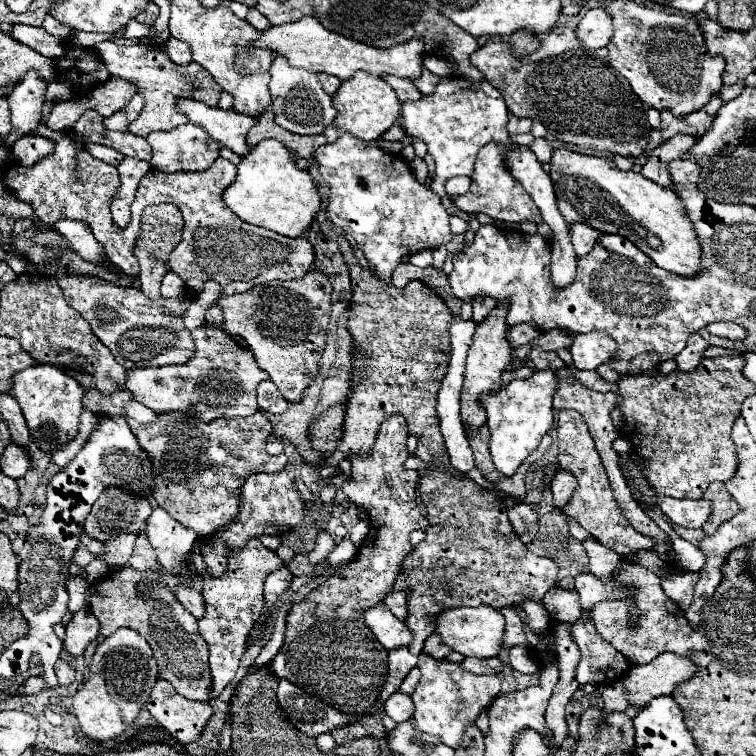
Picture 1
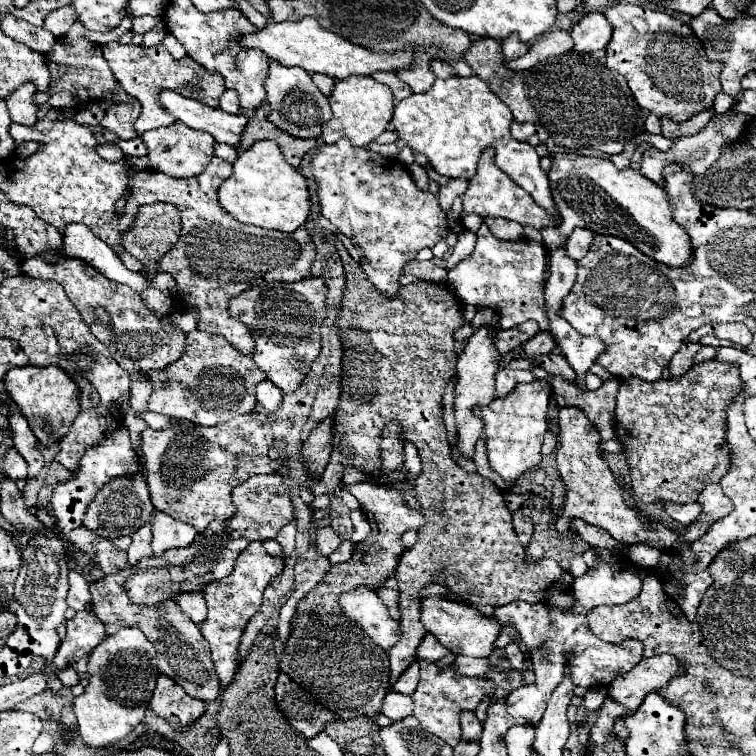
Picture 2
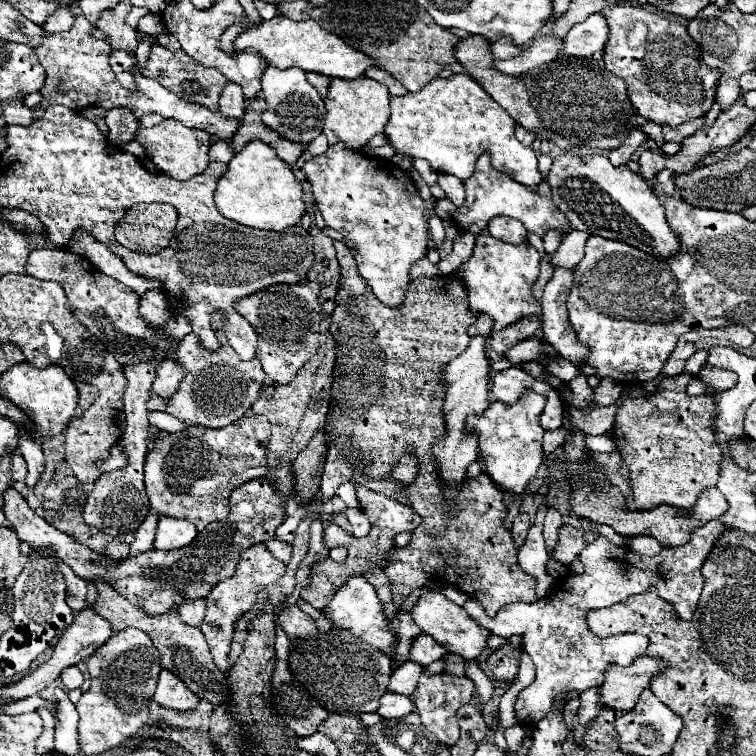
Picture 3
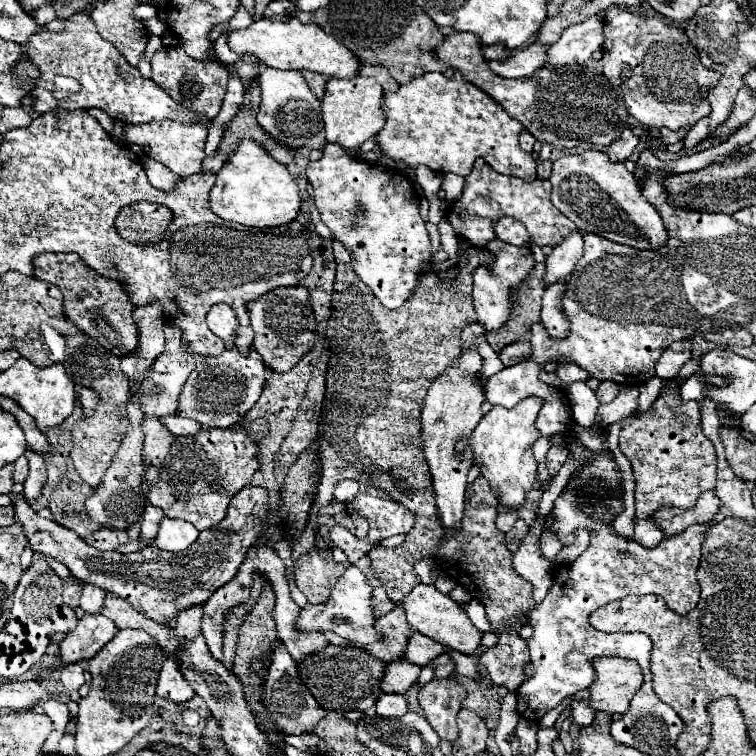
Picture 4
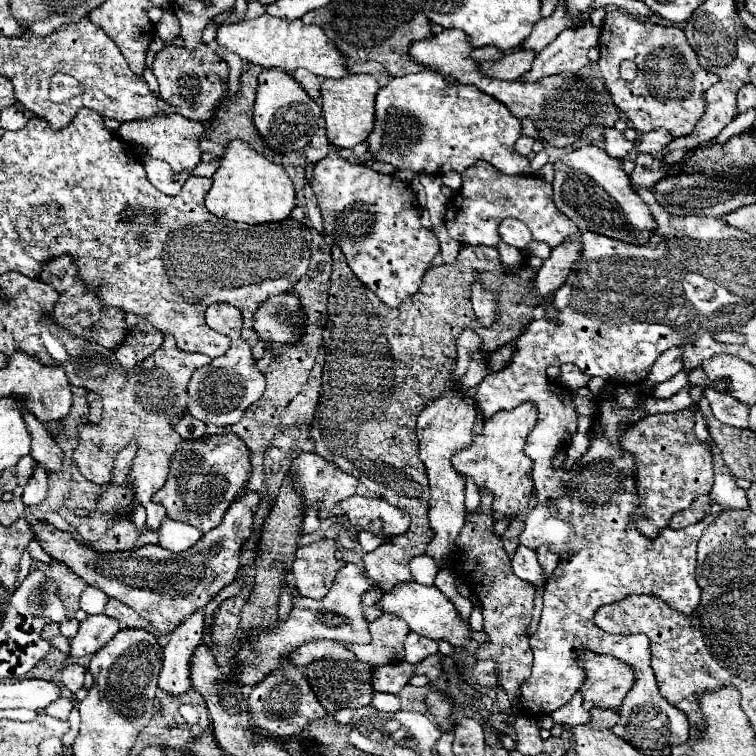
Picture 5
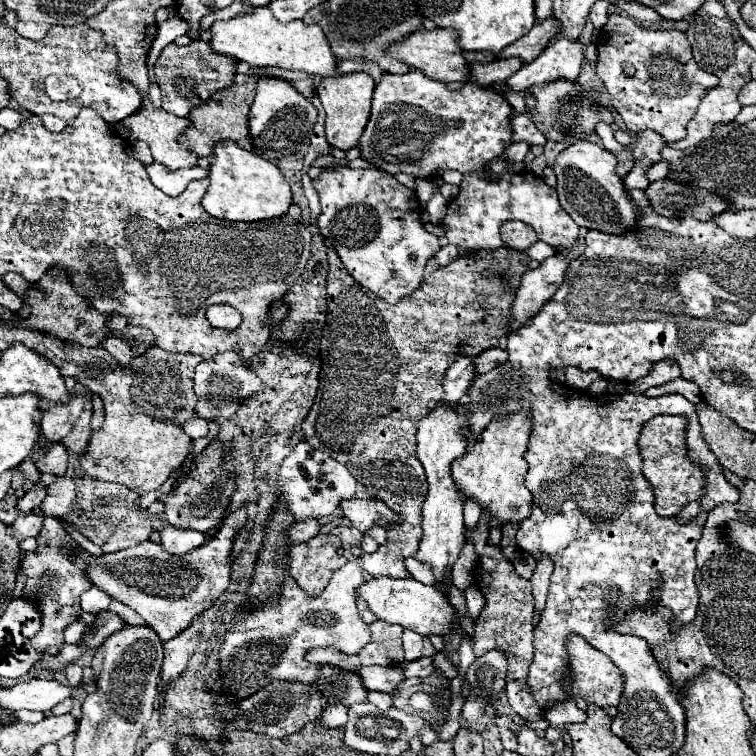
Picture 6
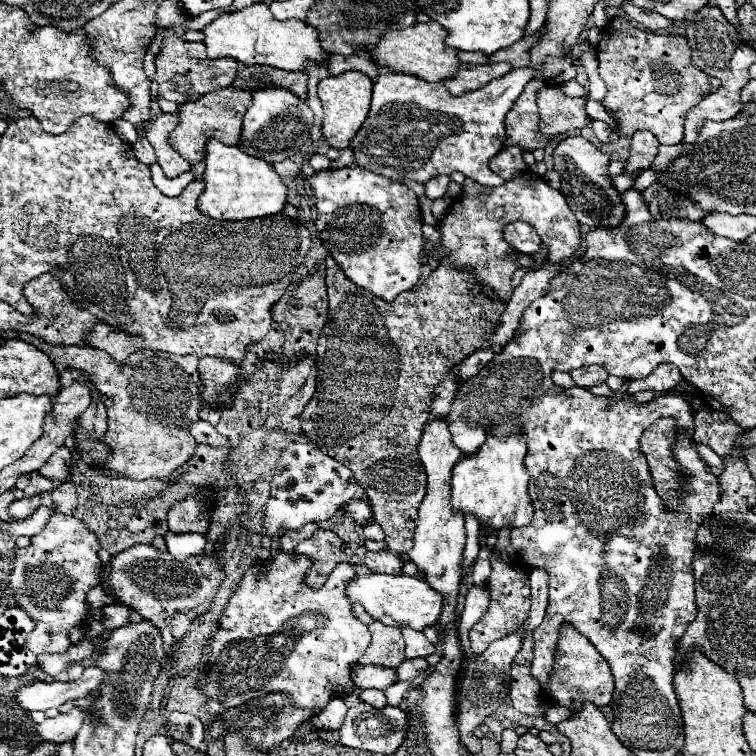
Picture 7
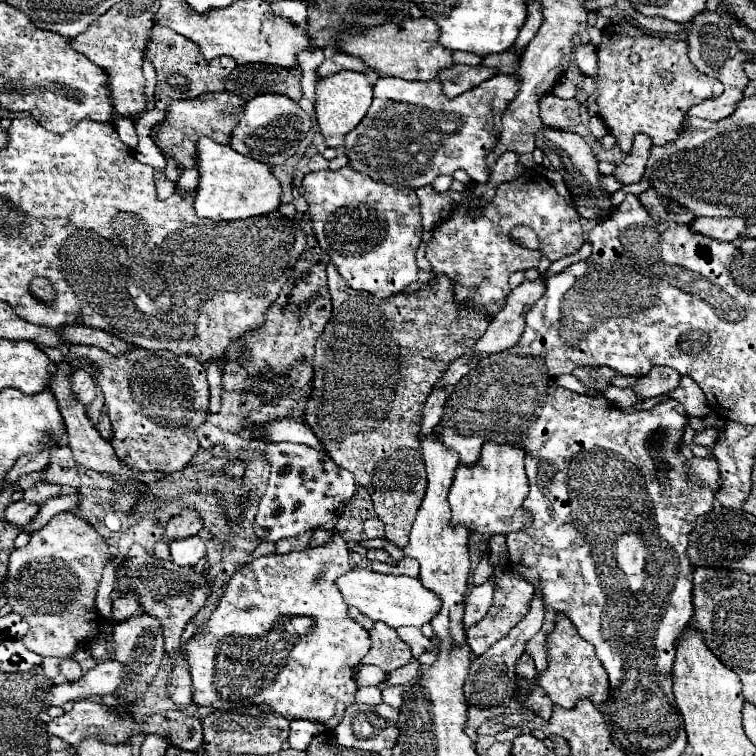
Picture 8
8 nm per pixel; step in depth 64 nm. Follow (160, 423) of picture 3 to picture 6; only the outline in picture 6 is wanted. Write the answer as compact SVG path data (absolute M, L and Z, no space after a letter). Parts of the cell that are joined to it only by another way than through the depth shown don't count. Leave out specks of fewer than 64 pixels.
M192 418L188 420L186 424L182 424L182 430L192 438L192 440L198 440L198 438L204 438L208 434L208 422L206 420L200 420L200 418Z

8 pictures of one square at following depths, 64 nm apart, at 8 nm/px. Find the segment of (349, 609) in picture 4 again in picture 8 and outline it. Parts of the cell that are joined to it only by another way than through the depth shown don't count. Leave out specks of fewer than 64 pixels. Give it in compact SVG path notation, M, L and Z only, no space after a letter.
M332 530L332 540L324 548L270 554L242 566L228 580L224 596L206 626L202 626L200 632L186 642L194 704L212 706L216 710L270 704L282 716L312 722L324 722L334 716L336 702L350 706L356 694L356 684L352 678L354 668L368 652L370 636L368 630L348 616L348 606L334 584L336 578L348 570L348 546L338 530Z

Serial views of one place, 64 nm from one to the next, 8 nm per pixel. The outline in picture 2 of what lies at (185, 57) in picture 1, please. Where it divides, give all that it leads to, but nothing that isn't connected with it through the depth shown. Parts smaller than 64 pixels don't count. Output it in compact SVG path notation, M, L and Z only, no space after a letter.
M170 33L166 34L162 40L162 45L166 47L175 59L181 59L187 55L185 48Z

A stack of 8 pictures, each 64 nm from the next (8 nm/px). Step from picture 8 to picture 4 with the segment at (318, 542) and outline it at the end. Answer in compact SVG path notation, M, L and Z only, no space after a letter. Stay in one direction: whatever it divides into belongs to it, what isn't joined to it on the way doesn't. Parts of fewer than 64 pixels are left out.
M312 548L296 564L296 586L310 604L322 604L330 598L330 592L344 570L346 566L334 562L330 550Z

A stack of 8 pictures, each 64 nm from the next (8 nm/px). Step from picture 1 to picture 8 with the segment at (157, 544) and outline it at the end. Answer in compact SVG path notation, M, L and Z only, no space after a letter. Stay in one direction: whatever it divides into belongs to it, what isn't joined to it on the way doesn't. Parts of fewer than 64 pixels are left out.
M200 536L170 540L170 556L176 564L196 566L204 554L206 554L206 544Z

